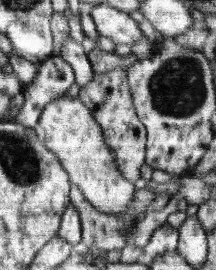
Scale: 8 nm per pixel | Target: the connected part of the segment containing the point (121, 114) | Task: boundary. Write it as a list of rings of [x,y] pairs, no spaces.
[[[114,69],[106,72],[94,72],[94,78],[81,88],[79,99],[90,109],[94,120],[102,127],[102,134],[108,148],[114,153],[115,163],[121,175],[130,182],[138,181],[140,168],[145,162],[145,144],[147,130],[138,120],[133,105],[127,71]]]

